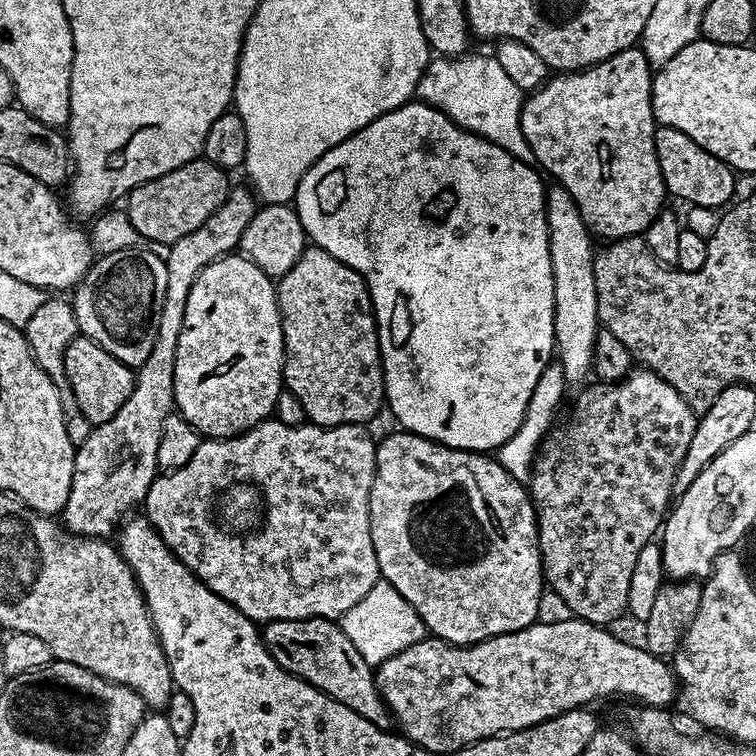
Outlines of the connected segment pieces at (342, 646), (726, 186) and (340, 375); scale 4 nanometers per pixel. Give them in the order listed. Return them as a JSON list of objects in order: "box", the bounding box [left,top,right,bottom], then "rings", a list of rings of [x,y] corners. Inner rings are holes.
[{"box":[263,618,394,729],"rings":[[[306,618],[305,620],[269,620],[263,625],[264,645],[269,654],[290,674],[302,678],[310,686],[322,690],[330,698],[350,706],[354,714],[362,714],[374,726],[391,729],[394,717],[388,711],[388,704],[380,696],[376,687],[373,665],[358,654],[354,642],[346,638],[336,620]]]},{"box":[654,127,737,210],"rings":[[[657,127],[654,146],[669,197],[677,196],[678,199],[685,200],[685,205],[688,206],[708,207],[715,210],[723,209],[733,199],[732,191],[736,188],[737,173],[729,168],[726,162],[714,158],[714,154],[702,150],[698,142],[686,138],[682,130]]]},{"box":[276,246,385,428],"rings":[[[315,246],[305,247],[304,253],[298,258],[298,262],[285,276],[279,277],[276,284],[276,301],[280,307],[280,321],[282,322],[282,334],[284,335],[284,378],[283,387],[302,402],[302,410],[306,410],[308,420],[313,424],[319,424],[321,428],[333,428],[343,424],[367,425],[367,420],[372,420],[379,414],[380,408],[385,407],[384,398],[384,364],[380,361],[380,339],[376,333],[376,317],[372,315],[372,299],[368,293],[368,283],[350,266],[338,262],[326,250]]]}]

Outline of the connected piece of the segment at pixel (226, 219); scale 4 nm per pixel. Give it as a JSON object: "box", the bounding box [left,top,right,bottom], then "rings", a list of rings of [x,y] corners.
{"box":[62,187,258,537],"rings":[[[233,187],[222,206],[218,206],[218,210],[214,210],[198,230],[190,230],[190,234],[170,245],[170,258],[164,261],[168,271],[166,294],[162,298],[154,350],[150,350],[150,358],[146,358],[135,373],[136,381],[130,390],[130,398],[122,402],[118,414],[114,414],[110,422],[95,425],[90,438],[76,449],[70,498],[66,498],[62,513],[63,527],[73,536],[111,537],[111,532],[113,535],[121,521],[133,511],[131,508],[135,504],[136,507],[143,505],[150,486],[156,480],[156,455],[158,438],[162,438],[162,422],[166,422],[176,403],[174,358],[178,350],[178,334],[182,334],[186,298],[190,298],[190,286],[194,286],[198,274],[206,270],[210,262],[239,249],[242,234],[246,226],[250,226],[250,218],[254,218],[258,207],[251,187],[243,187]]]}

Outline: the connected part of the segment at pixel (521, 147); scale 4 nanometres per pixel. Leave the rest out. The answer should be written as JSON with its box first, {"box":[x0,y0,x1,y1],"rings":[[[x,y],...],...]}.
{"box":[416,55,532,161],"rings":[[[472,55],[433,59],[418,82],[416,96],[449,116],[459,128],[502,146],[502,150],[514,154],[514,158],[531,161],[532,151],[520,125],[520,107],[526,99],[525,93],[514,86],[514,81],[506,75],[506,70],[502,70],[495,55]]]}

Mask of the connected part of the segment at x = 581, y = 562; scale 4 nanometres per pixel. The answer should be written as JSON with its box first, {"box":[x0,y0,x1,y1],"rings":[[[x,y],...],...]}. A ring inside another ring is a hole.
{"box":[530,370,697,626],"rings":[[[634,370],[622,380],[614,384],[596,382],[593,388],[585,387],[576,405],[572,408],[572,420],[565,424],[557,423],[549,431],[540,444],[540,450],[536,454],[536,460],[532,464],[532,475],[530,477],[530,495],[532,507],[536,510],[536,529],[540,535],[540,561],[544,567],[544,579],[547,587],[552,588],[564,599],[564,604],[569,608],[573,617],[585,620],[591,624],[601,626],[612,626],[612,623],[628,611],[628,599],[630,598],[630,578],[634,574],[634,565],[638,562],[638,554],[642,546],[653,543],[652,536],[661,531],[666,519],[666,513],[674,500],[674,489],[676,486],[676,475],[682,466],[682,458],[686,458],[686,450],[690,450],[690,438],[694,438],[696,429],[697,413],[692,407],[658,374],[647,370]]]}

